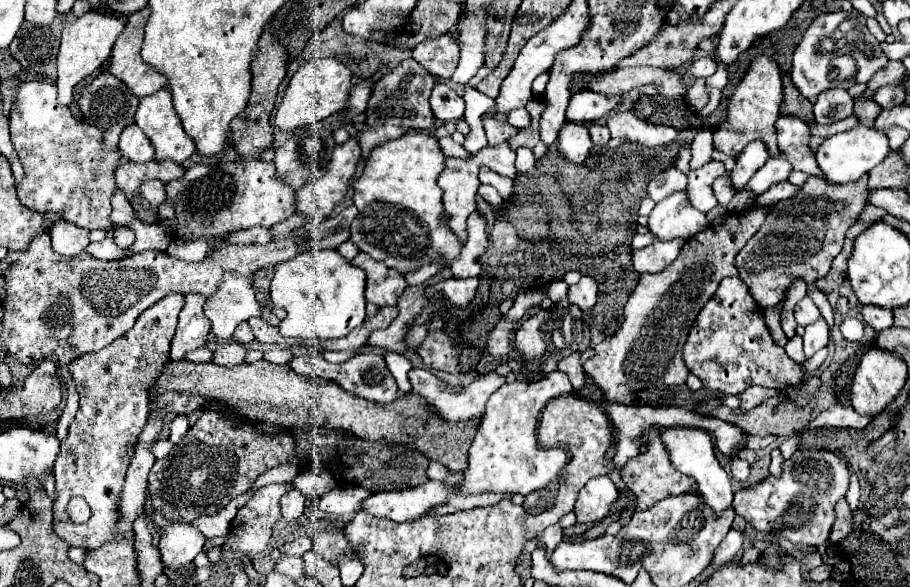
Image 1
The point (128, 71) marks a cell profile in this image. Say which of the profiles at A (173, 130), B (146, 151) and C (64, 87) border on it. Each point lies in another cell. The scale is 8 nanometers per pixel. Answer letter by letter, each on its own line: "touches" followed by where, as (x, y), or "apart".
A: touches (153, 93)
B: apart
C: touches (115, 40)

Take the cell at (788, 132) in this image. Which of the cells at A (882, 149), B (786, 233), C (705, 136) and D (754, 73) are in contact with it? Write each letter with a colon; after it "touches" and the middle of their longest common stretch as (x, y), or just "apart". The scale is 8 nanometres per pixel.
A: touches (819, 166)
B: touches (816, 175)
C: apart
D: touches (775, 132)

